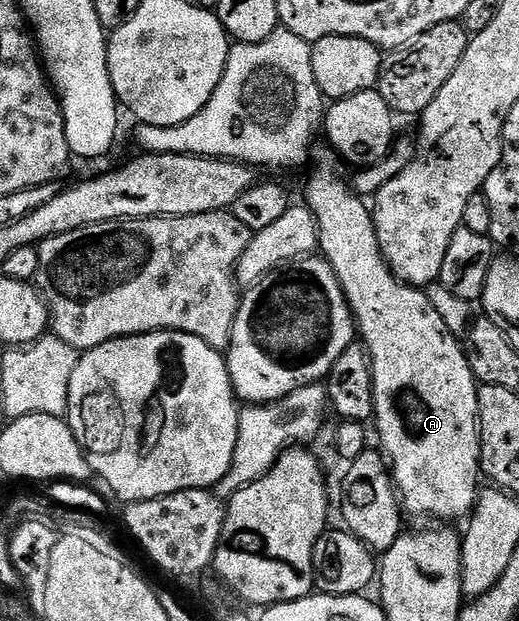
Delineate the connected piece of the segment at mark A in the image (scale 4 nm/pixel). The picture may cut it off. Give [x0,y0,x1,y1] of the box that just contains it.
[305,167,480,519]

